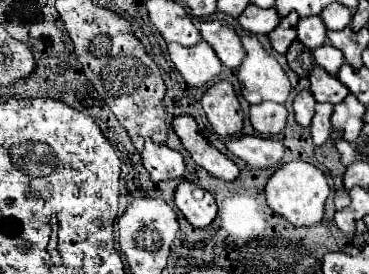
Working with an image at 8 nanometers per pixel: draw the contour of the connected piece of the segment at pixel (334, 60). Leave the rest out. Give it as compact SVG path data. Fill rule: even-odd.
M330 44L314 48L312 56L314 56L316 64L322 66L330 76L336 76L338 74L338 66L342 66L342 62L344 62L342 54L338 54L338 50L334 50L334 46L330 46Z

